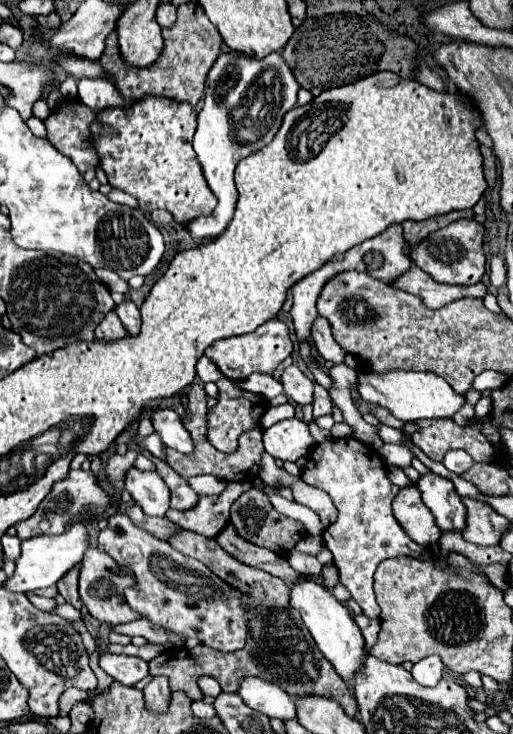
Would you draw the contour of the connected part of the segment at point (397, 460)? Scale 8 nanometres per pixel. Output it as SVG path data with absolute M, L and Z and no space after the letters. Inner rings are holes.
M383 445L379 449L379 455L385 459L387 465L397 465L397 467L409 467L411 461L415 459L413 451L407 445Z

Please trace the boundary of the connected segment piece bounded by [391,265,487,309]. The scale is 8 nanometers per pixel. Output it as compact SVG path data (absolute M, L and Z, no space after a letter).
M413 265L411 271L401 275L399 279L395 279L391 285L395 289L401 289L401 291L407 291L407 293L413 293L413 295L421 297L423 305L429 307L429 309L441 309L441 307L457 301L457 299L463 299L463 297L483 299L485 293L487 293L483 283L467 285L467 287L437 283L431 275L421 271L417 265Z

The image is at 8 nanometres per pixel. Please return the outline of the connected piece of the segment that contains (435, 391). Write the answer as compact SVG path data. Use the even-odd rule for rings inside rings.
M359 371L357 373L357 391L359 395L375 405L383 405L401 421L419 421L419 419L447 419L463 403L465 397L455 393L451 385L435 373L413 373L413 371Z

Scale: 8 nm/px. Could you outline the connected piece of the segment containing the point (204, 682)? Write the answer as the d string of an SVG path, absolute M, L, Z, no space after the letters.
M201 677L199 679L199 687L203 689L205 695L213 695L213 697L219 695L219 683L213 677Z

